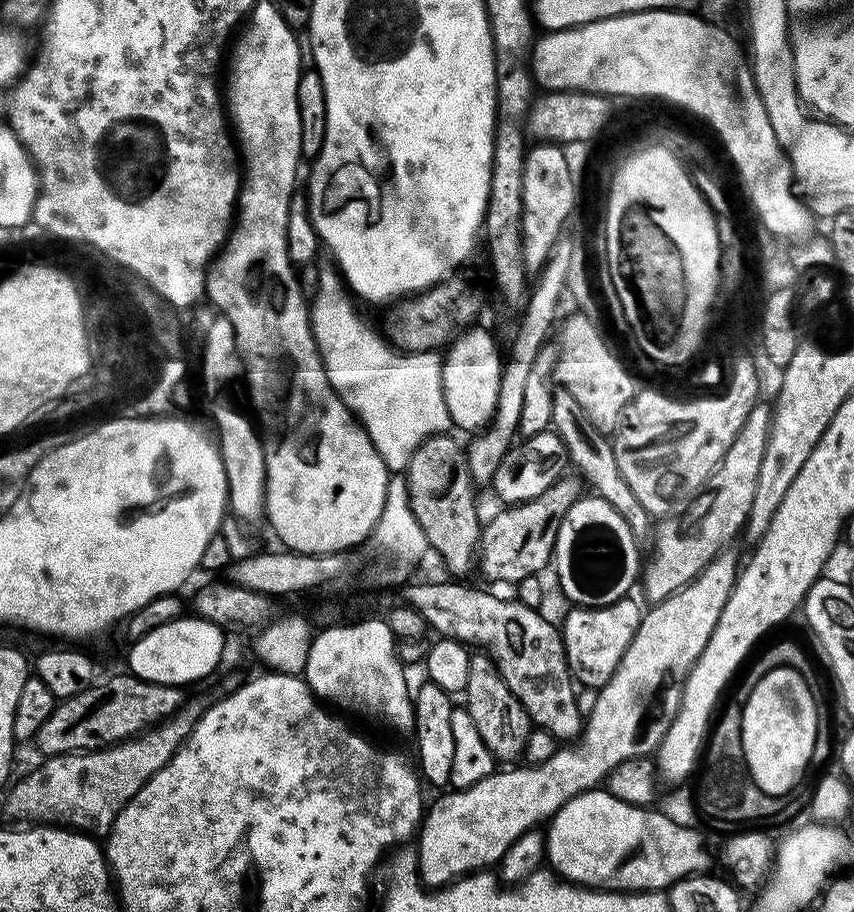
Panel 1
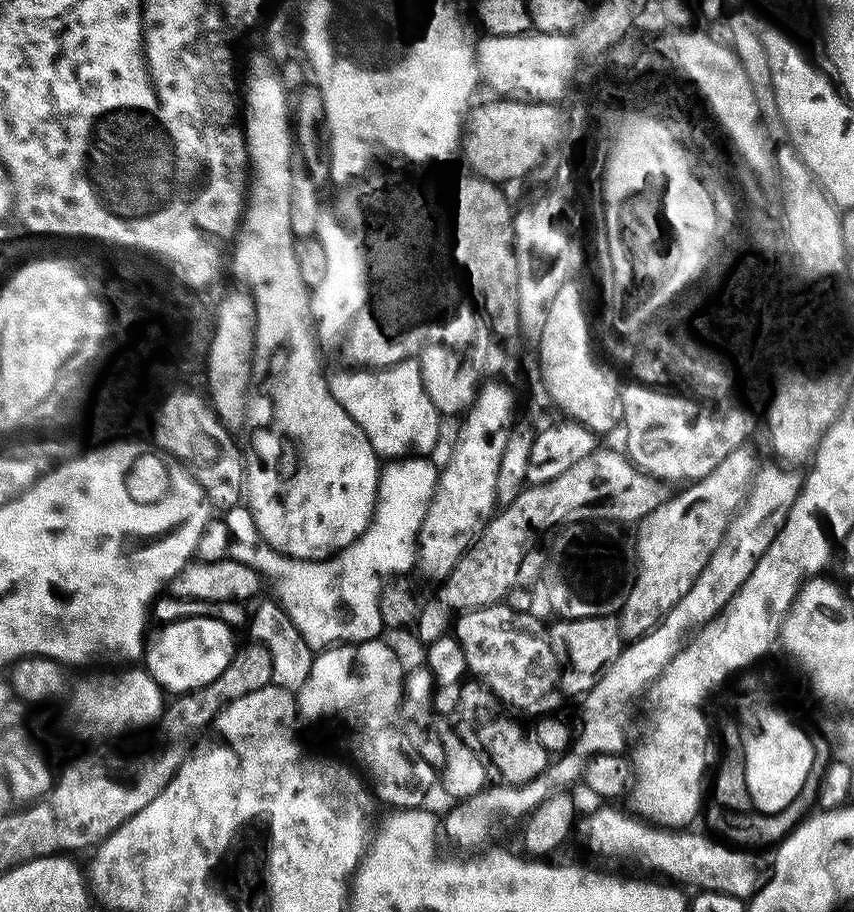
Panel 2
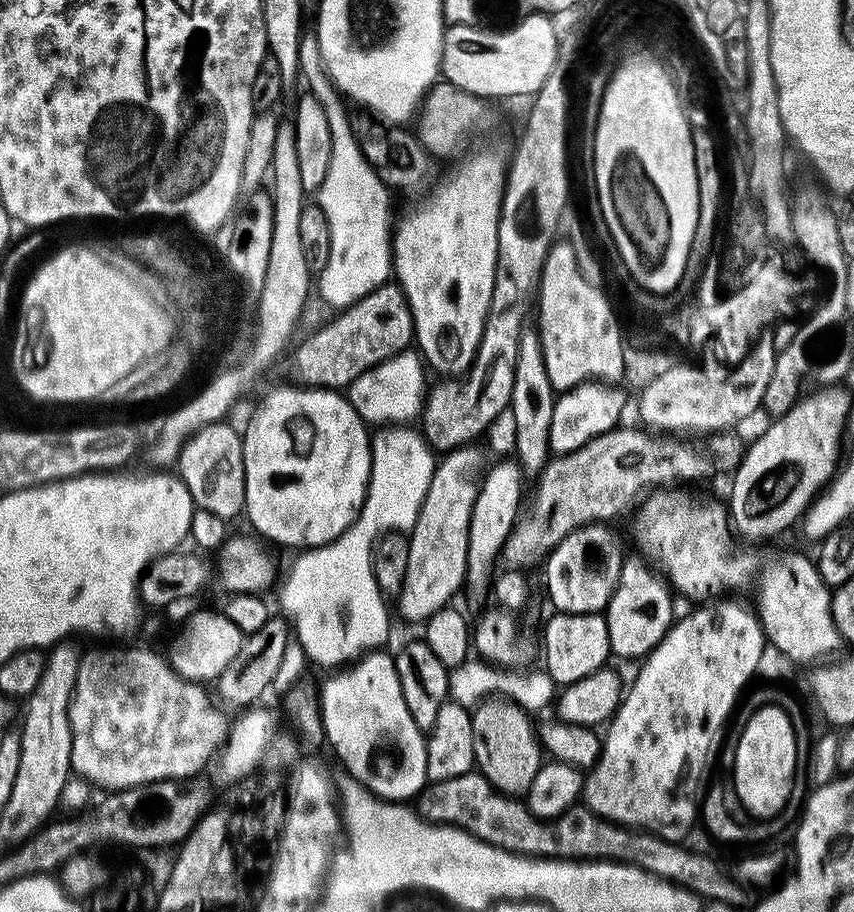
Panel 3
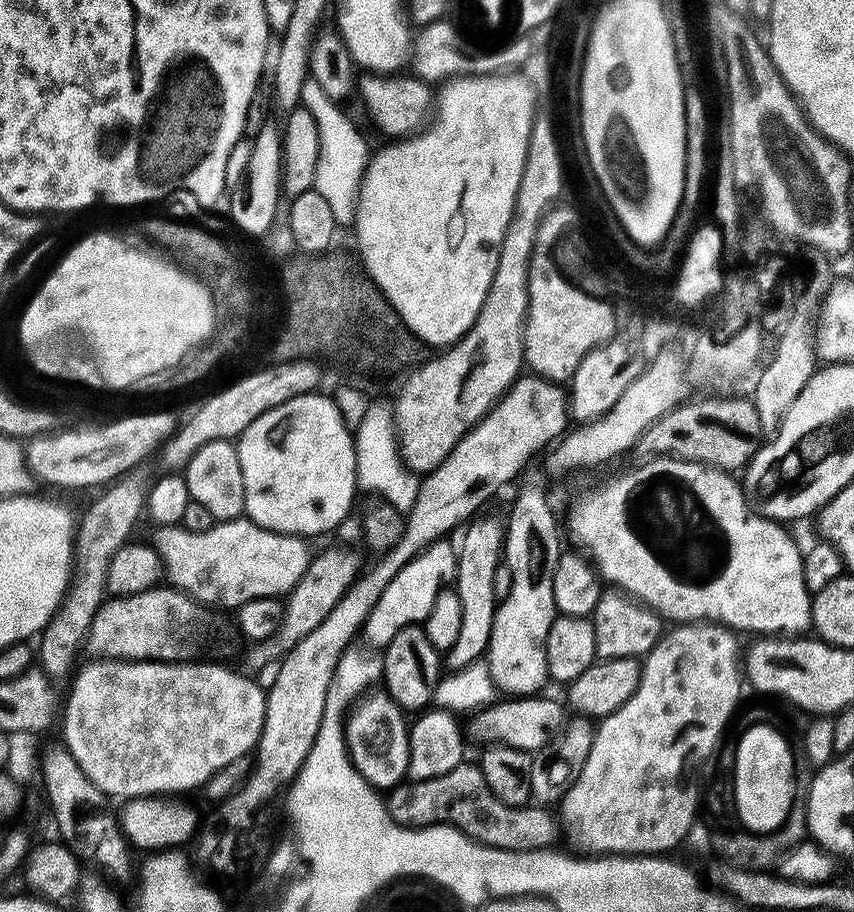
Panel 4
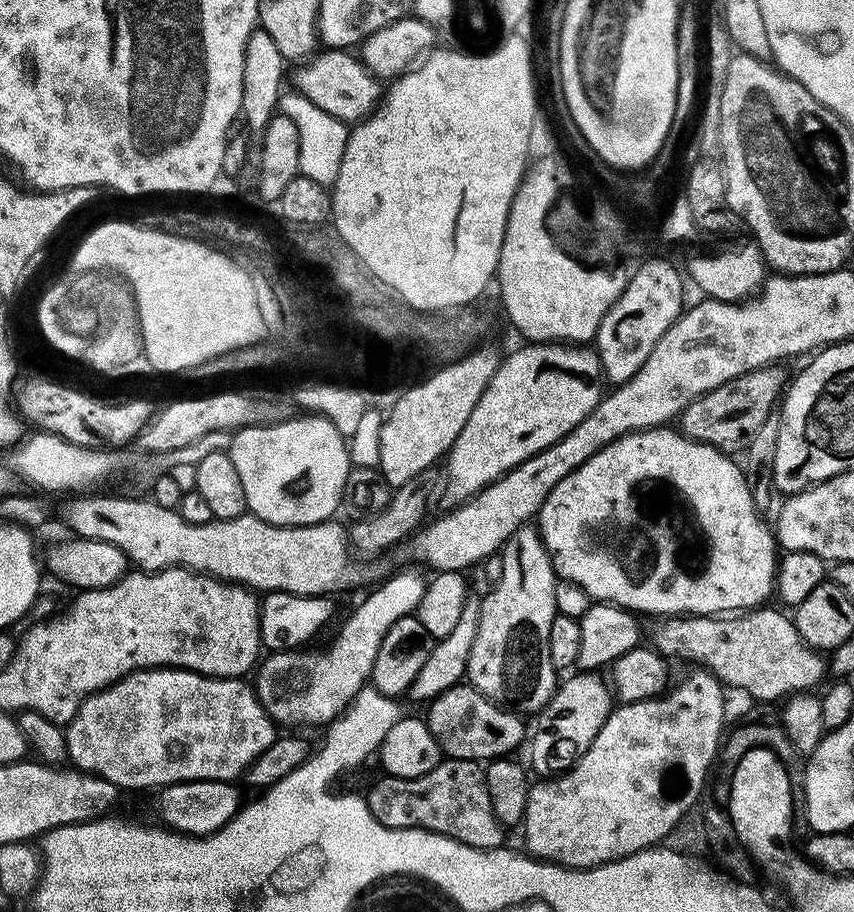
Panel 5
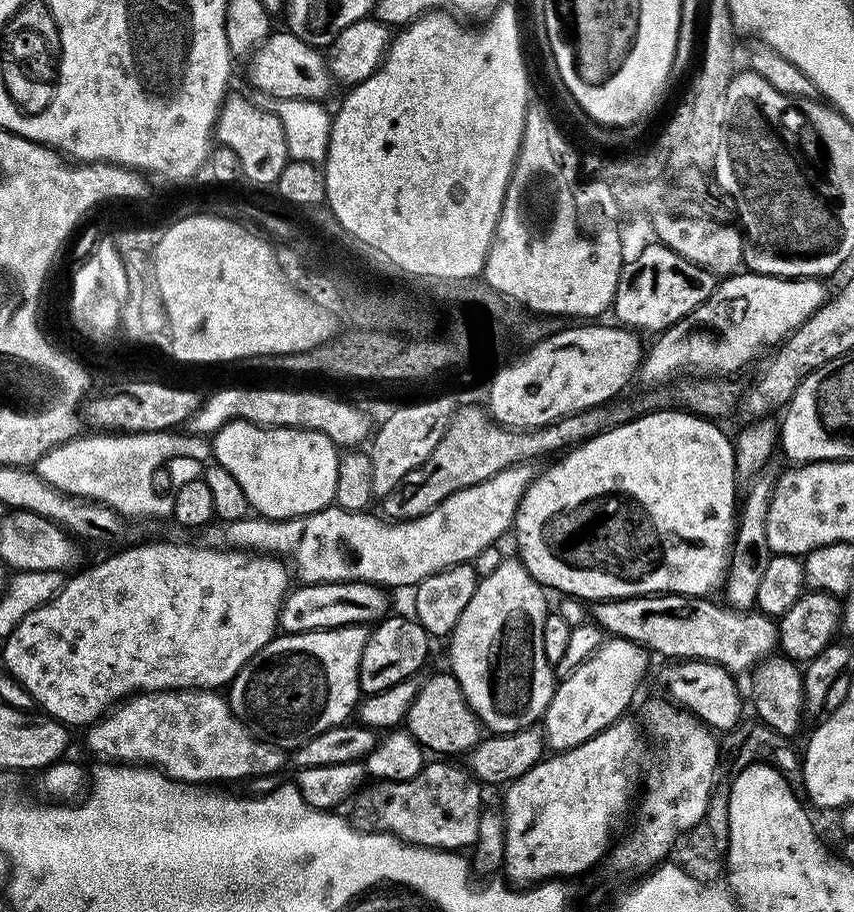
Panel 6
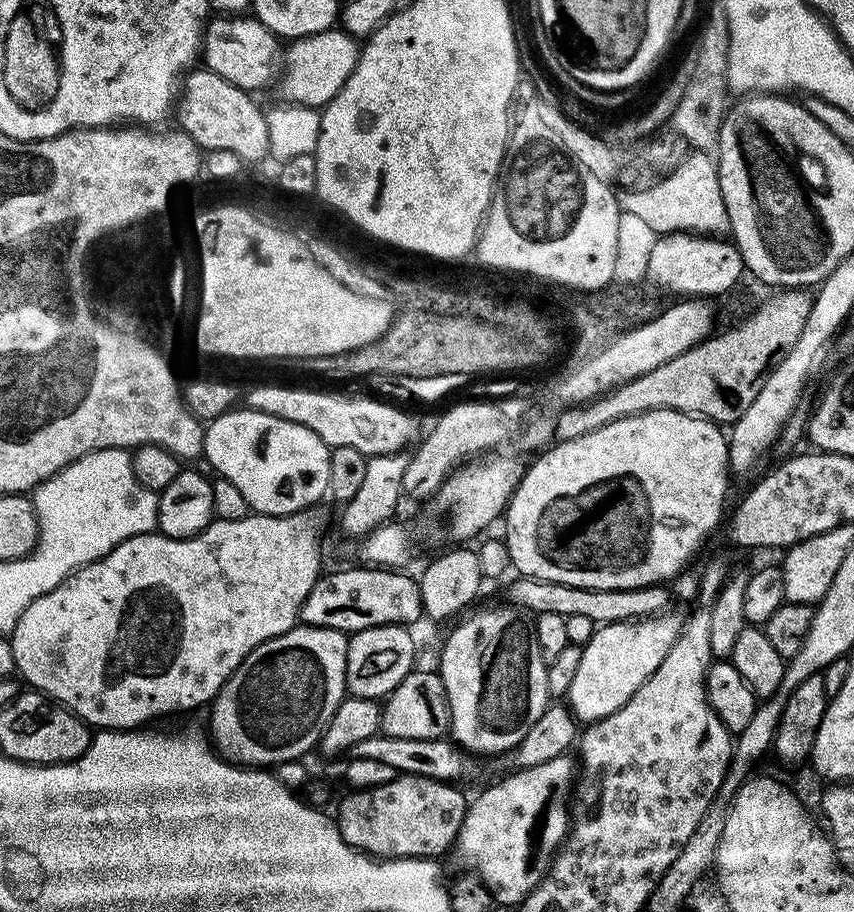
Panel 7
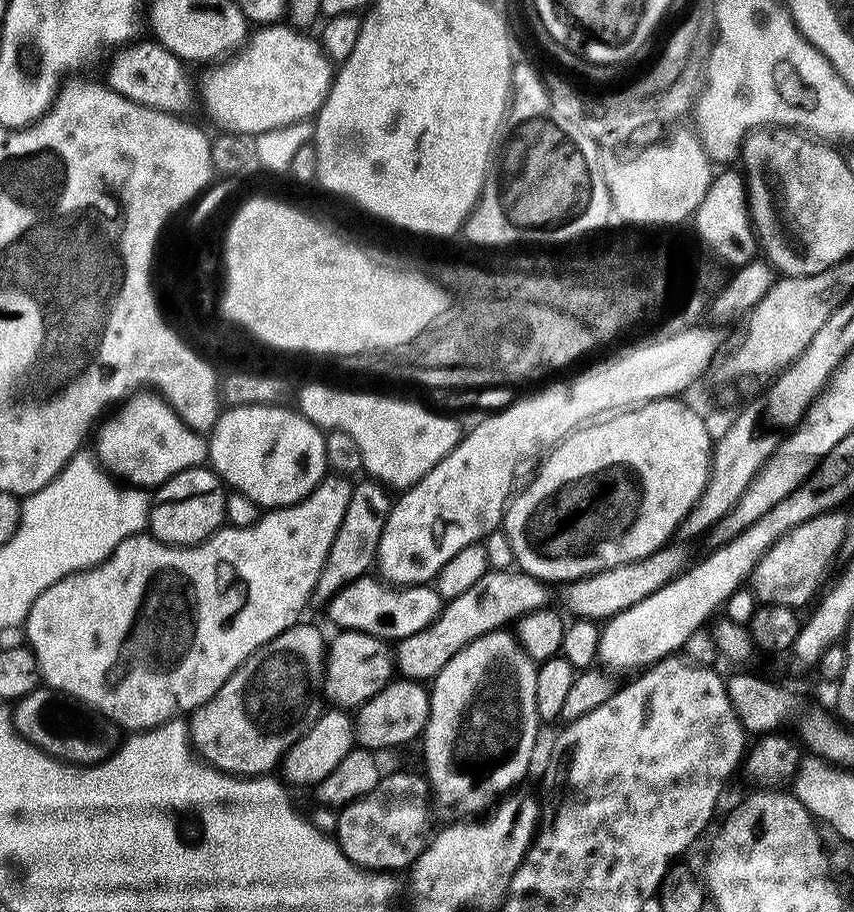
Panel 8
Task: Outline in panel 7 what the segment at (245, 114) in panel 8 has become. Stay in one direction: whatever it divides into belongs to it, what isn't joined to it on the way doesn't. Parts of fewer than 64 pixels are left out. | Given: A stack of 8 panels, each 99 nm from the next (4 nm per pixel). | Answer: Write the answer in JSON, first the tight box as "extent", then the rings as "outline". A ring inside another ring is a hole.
{"extent":[283,26,360,109],"outline":[[[336,26],[312,36],[293,39],[286,48],[283,99],[289,104],[305,104],[307,108],[323,109],[338,94],[338,90],[346,86],[346,78],[350,78],[358,62],[360,49],[357,37]]]}

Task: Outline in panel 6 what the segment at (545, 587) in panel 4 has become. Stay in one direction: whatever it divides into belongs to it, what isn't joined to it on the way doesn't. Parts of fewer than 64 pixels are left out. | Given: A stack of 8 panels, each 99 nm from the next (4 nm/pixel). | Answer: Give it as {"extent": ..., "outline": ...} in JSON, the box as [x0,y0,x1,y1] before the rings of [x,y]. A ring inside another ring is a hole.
{"extent":[447,560,558,733],"outline":[[[504,560],[493,572],[485,576],[483,573],[477,579],[474,598],[470,598],[466,610],[462,610],[462,618],[458,618],[447,641],[451,674],[458,686],[462,686],[462,694],[470,710],[474,710],[489,733],[517,732],[533,727],[543,717],[550,706],[550,698],[556,692],[558,680],[554,675],[554,665],[548,661],[546,650],[542,647],[542,626],[546,626],[550,611],[544,595],[544,585],[530,575],[521,560]]]}

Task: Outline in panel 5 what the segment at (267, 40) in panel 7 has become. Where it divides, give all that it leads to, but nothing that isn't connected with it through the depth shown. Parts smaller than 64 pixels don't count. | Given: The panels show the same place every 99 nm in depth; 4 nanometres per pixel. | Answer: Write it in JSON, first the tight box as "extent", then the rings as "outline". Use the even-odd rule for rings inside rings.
{"extent":[295,48,381,126],"outline":[[[343,48],[320,50],[311,58],[305,59],[297,68],[300,69],[296,72],[295,91],[310,98],[310,102],[326,110],[326,114],[343,120],[349,126],[365,120],[380,102],[381,81],[372,76],[370,70],[351,51]]]}

